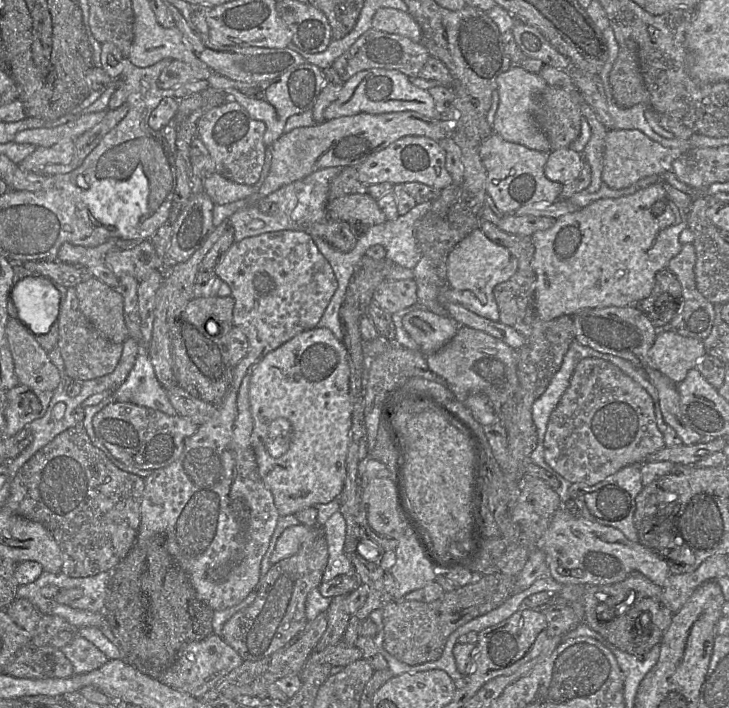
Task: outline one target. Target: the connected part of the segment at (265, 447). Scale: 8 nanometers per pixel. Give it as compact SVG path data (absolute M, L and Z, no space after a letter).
M328 328L301 332L268 353L254 368L249 383L253 418L251 446L258 471L271 491L279 516L327 504L338 499L346 478L346 457L350 444L353 405L349 395L350 370L347 350Z

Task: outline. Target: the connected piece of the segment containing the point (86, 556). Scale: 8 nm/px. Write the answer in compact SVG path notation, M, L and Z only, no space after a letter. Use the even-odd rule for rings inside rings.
M77 425L56 436L18 470L11 481L4 507L42 524L52 534L63 555L61 572L69 577L83 578L113 571L135 545L144 490L142 477L118 469L93 446L83 426Z

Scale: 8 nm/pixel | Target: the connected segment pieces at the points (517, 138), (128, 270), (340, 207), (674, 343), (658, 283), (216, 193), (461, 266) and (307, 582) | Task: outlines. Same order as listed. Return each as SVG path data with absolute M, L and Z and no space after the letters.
M513 65L497 77L497 86L499 104L492 125L493 133L508 142L549 153L551 150L549 140L534 118L534 102L548 86L545 80L539 73L531 73L520 66Z
M150 240L141 241L130 250L109 251L105 264L118 279L123 275L130 275L138 282L151 271L164 267L163 260L157 256Z
M367 193L330 199L326 205L326 211L330 220L359 223L367 227L387 221L377 200Z
M671 330L658 332L649 350L652 367L675 384L682 382L688 371L695 368L699 360L707 354L703 341Z
M668 269L657 272L651 294L637 307L656 328L668 325L682 310L682 287L676 275Z
M217 172L203 179L204 192L214 204L225 205L254 194L254 188L249 185L235 183Z
M480 229L462 239L449 253L447 260L447 285L455 290L482 288L497 271L504 269L511 259L509 250L490 240Z
M314 527L307 535L299 551L272 565L267 574L260 579L256 588L256 598L248 607L234 614L223 626L222 638L244 661L257 661L284 647L293 637L304 629L308 620L305 604L308 593L318 588L328 563L328 546L323 527Z

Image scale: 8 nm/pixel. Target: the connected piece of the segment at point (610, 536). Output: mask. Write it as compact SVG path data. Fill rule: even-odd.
M563 503L552 516L551 522L539 539L539 547L547 555L548 573L558 583L581 585L606 585L624 580L630 573L638 571L663 587L666 579L671 575L667 562L646 548L640 542L629 540L617 528L592 522L582 516L573 516L563 509Z

